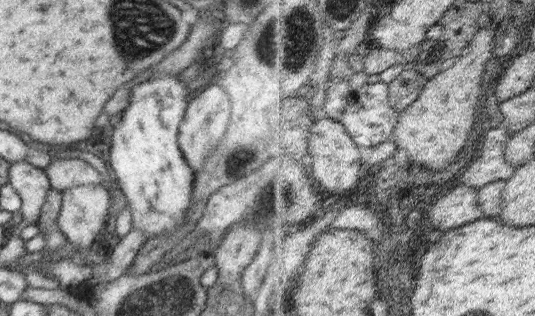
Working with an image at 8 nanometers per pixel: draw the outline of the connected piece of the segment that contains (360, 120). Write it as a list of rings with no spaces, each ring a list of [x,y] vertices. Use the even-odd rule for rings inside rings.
[[[380,81],[374,84],[367,83],[354,92],[354,97],[346,108],[342,121],[347,125],[349,132],[353,134],[360,146],[372,148],[393,137],[401,116],[401,112],[391,102],[391,85]]]

